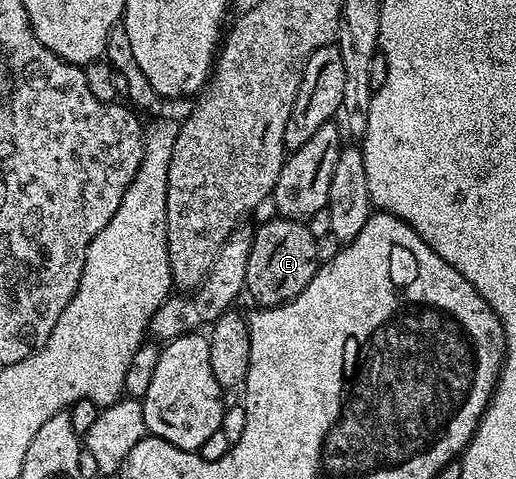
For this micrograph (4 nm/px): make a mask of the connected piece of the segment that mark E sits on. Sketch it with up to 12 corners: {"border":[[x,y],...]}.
{"border":[[273,216],[253,230],[245,290],[281,306],[311,284],[317,239]]}

